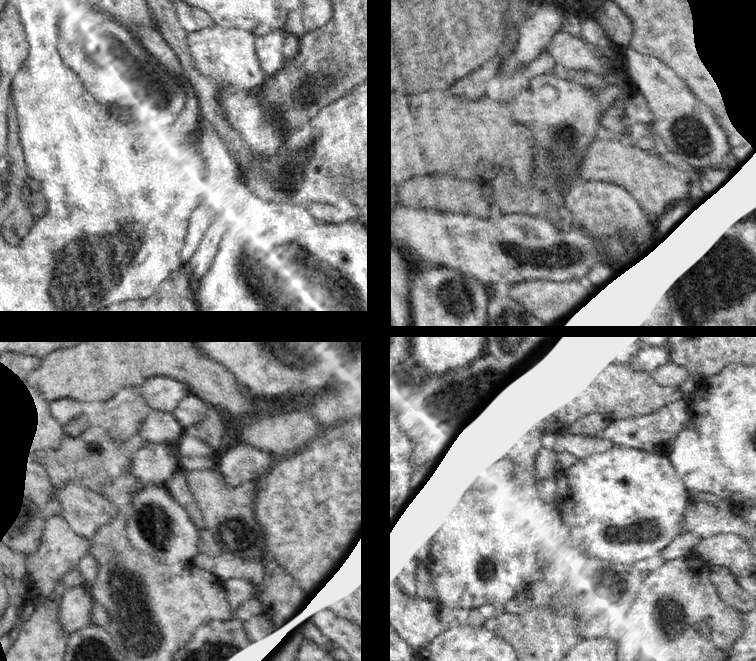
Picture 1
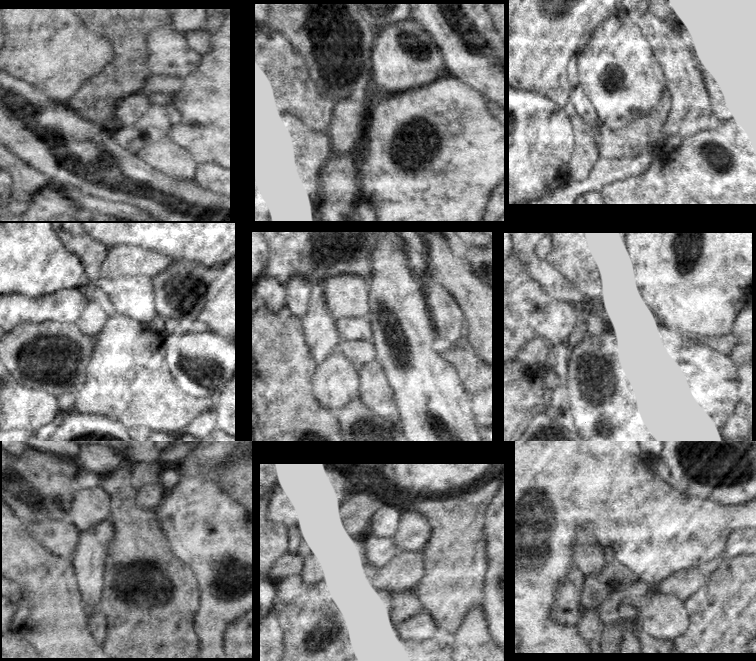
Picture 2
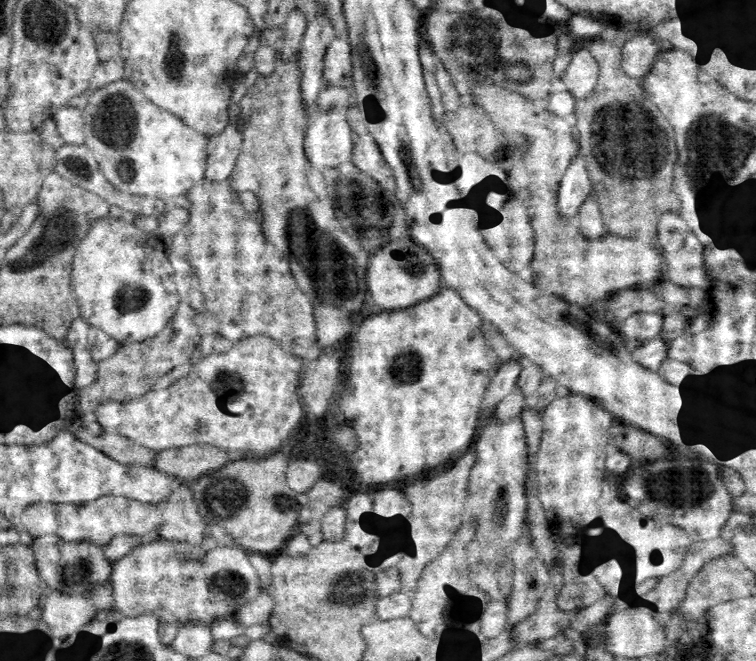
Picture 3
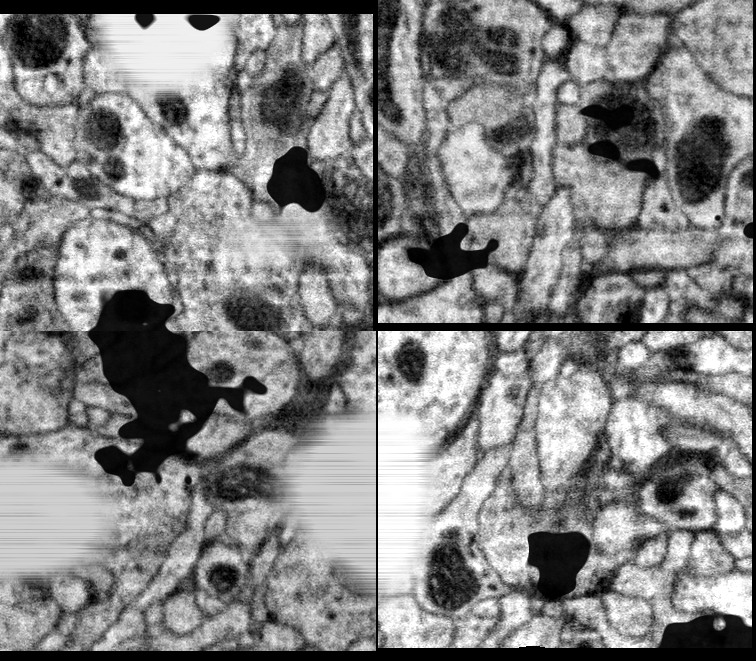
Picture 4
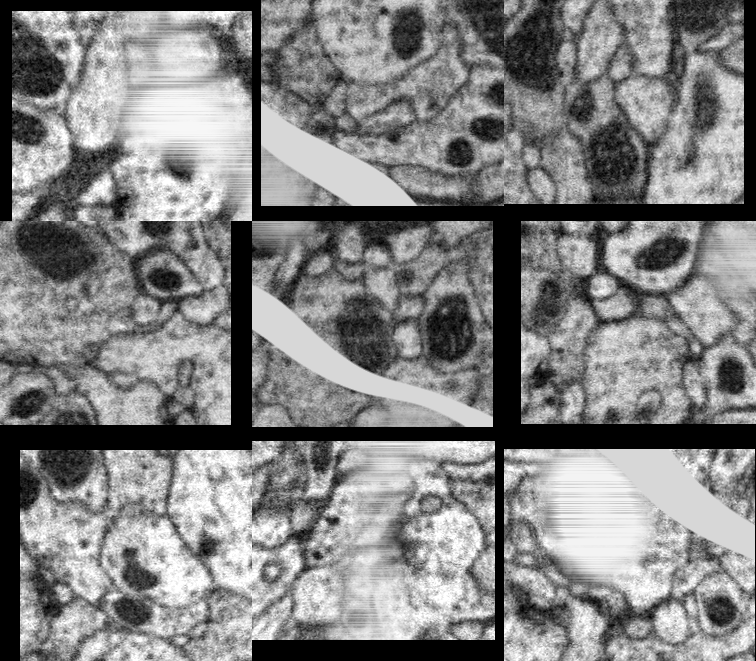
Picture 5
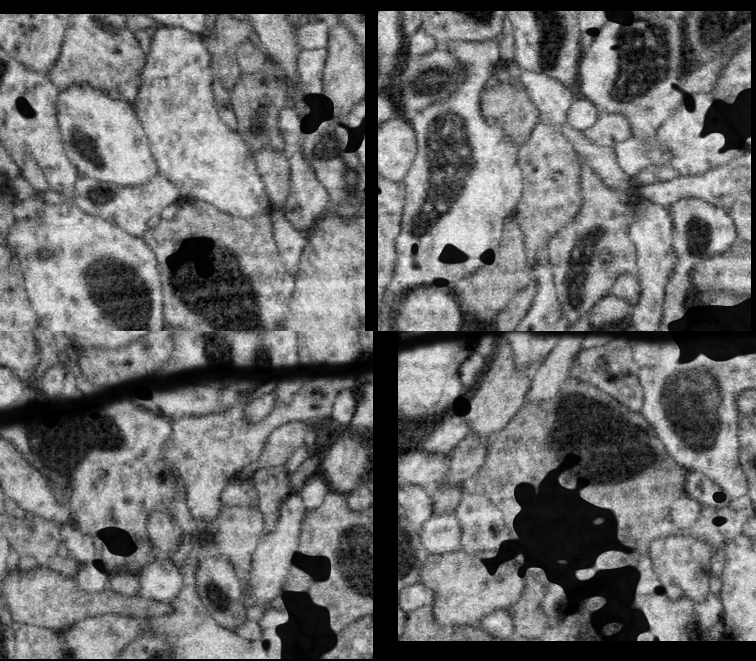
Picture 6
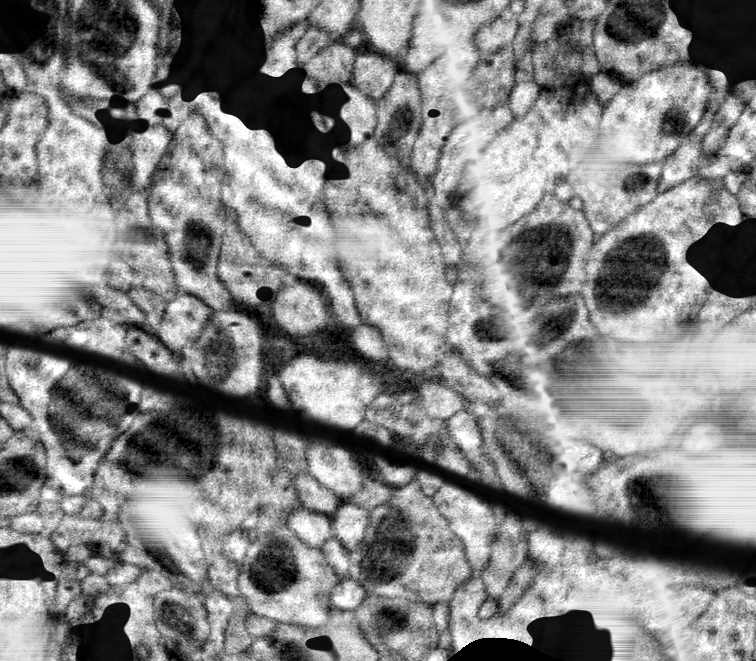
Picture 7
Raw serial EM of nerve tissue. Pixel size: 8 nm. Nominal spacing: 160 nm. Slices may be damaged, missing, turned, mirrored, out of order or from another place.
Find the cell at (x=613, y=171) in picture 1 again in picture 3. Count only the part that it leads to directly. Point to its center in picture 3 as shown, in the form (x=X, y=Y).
(x=585, y=273)

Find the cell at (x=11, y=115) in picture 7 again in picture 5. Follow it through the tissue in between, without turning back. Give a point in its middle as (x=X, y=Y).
(x=697, y=303)

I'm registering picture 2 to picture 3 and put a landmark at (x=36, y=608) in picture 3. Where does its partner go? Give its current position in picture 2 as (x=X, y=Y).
(x=5, y=396)

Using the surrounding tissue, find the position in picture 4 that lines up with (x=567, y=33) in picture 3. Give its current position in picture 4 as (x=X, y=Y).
(x=563, y=25)

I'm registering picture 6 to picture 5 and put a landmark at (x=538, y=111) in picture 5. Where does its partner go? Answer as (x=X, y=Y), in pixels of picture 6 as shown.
(x=277, y=170)

